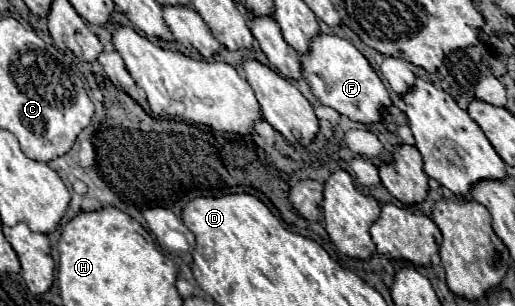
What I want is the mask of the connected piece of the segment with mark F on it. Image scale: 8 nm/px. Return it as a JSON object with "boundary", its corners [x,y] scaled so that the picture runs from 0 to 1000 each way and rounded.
{"boundary":[[[614,114],[598,147],[598,167],[583,180],[583,206],[590,258],[625,343],[652,356],[660,376],[683,395],[738,395],[738,356],[757,337],[753,297],[711,199],[711,186],[683,141],[652,114]]]}

